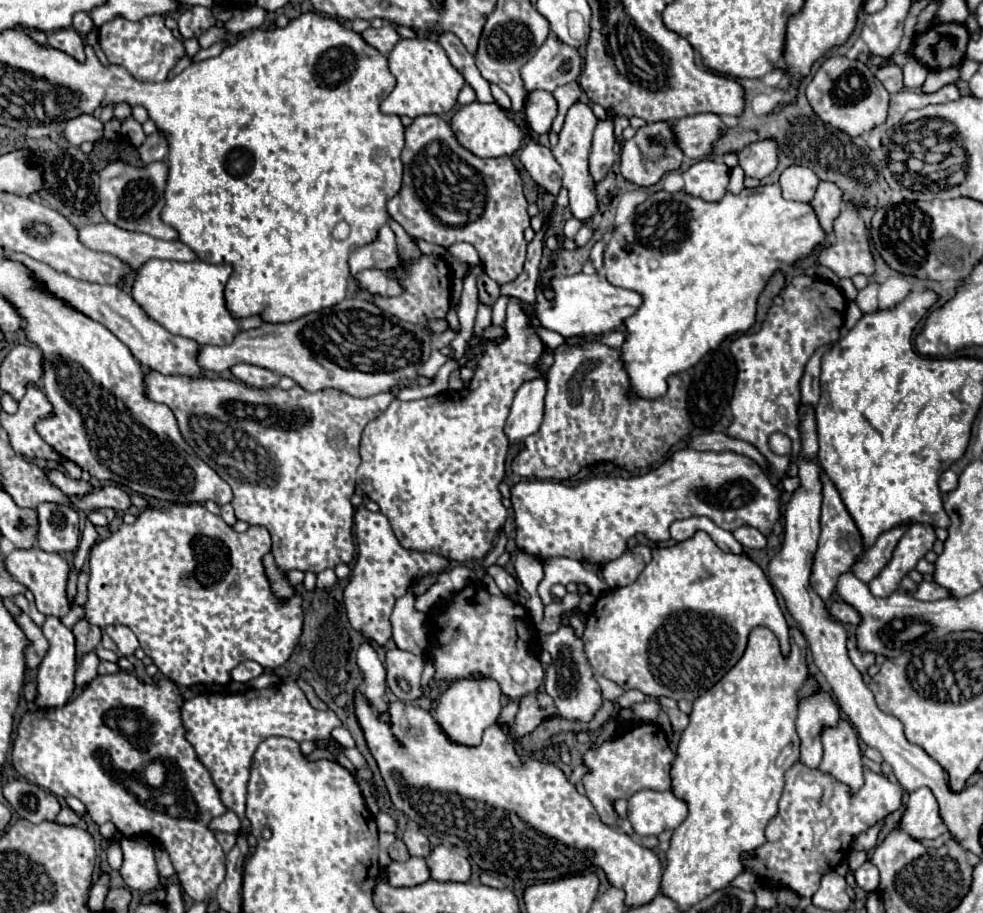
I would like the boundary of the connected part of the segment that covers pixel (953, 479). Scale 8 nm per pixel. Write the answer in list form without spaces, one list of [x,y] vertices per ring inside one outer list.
[[[952,469],[944,471],[944,473],[940,475],[940,481],[938,481],[938,485],[940,485],[940,491],[942,491],[942,493],[952,491],[952,489],[956,487],[956,483],[958,483],[958,475],[956,475]]]

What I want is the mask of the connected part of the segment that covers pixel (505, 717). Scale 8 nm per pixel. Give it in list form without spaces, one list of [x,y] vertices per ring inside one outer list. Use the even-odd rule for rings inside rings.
[[[510,701],[510,703],[502,709],[502,713],[500,713],[500,717],[498,717],[498,723],[510,727],[510,725],[514,723],[516,713],[518,713],[518,701]]]

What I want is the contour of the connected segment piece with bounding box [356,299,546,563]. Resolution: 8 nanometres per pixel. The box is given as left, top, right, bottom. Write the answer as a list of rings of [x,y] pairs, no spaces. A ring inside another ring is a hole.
[[[510,299],[504,323],[506,341],[488,347],[486,355],[480,359],[480,367],[468,383],[468,389],[450,395],[450,399],[448,393],[406,403],[394,399],[388,409],[362,431],[362,463],[358,467],[356,485],[378,503],[380,513],[388,517],[396,539],[406,549],[436,553],[458,563],[478,561],[490,551],[494,537],[506,521],[506,507],[502,505],[502,495],[498,491],[498,485],[504,479],[504,463],[508,455],[504,423],[518,387],[542,377],[538,359],[546,351],[546,345],[528,327],[526,315],[518,303],[518,299]]]

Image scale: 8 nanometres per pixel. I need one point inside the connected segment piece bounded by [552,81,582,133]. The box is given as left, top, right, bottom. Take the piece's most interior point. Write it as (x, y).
(567, 95)

